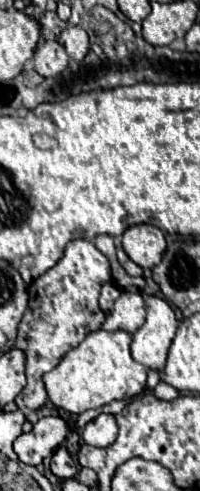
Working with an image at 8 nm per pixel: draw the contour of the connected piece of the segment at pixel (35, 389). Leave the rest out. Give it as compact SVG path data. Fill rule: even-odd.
M74 239L66 245L64 257L28 287L30 301L16 339L16 347L26 353L28 377L26 387L16 397L16 405L20 409L40 409L48 401L42 375L56 367L62 355L80 345L88 333L102 327L104 313L98 307L98 295L106 277L112 277L106 255L100 253L92 241Z

